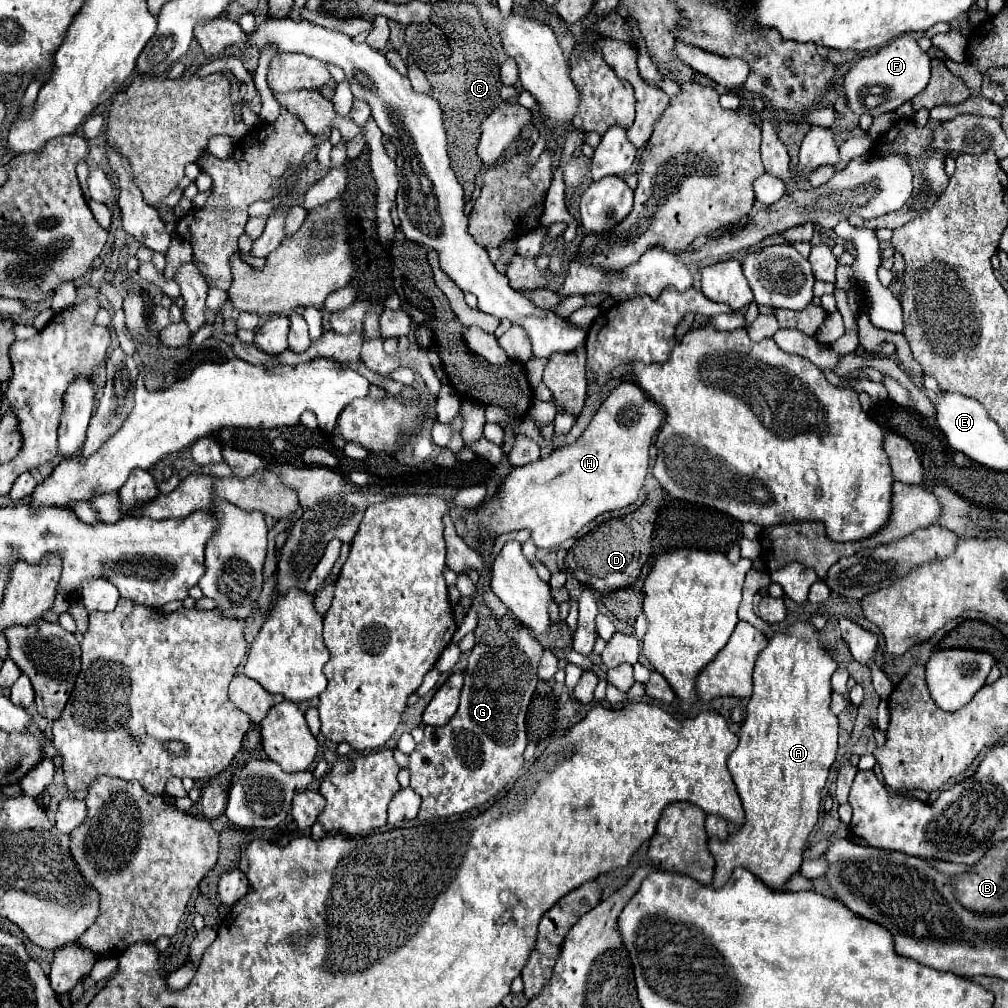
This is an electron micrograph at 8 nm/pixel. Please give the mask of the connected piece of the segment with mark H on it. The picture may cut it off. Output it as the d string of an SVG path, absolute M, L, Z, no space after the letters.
M634 382L618 384L574 444L554 450L544 460L536 460L526 466L514 468L512 474L504 478L500 486L500 496L492 496L490 502L486 502L478 508L478 512L472 512L468 516L470 534L478 536L484 528L486 532L490 532L490 538L494 540L498 534L528 528L532 530L532 540L538 548L556 548L568 538L572 538L582 526L590 524L596 516L632 504L638 498L640 488L644 484L648 470L648 448L662 424L662 418L662 410L654 406L654 402Z

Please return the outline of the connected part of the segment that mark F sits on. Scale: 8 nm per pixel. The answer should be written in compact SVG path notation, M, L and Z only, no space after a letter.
M900 36L894 42L880 48L876 54L860 58L854 68L846 74L844 90L848 96L848 106L856 114L880 116L894 112L904 102L912 100L924 90L930 80L930 56L916 44L914 36Z

